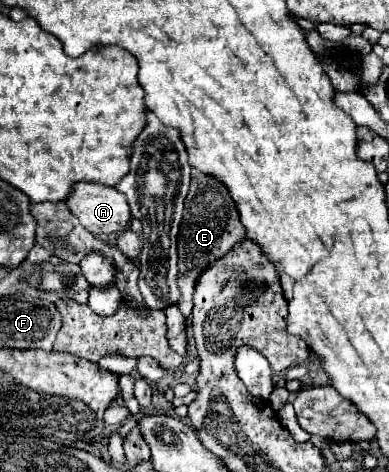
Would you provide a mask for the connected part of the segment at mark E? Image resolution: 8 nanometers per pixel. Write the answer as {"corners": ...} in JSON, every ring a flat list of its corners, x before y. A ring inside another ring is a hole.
{"corners":[[193,168,193,180,191,180,189,194,185,198,185,212,183,212,181,232,179,232,179,290,181,290,181,298,177,300,177,306,181,308,185,318,193,310,193,290,197,286,197,278,201,276,201,270,207,270,207,266,211,262,223,258,227,252,233,250,235,244,239,244,243,240,245,240,245,228,239,220,233,200,229,198,229,190,219,180]]}

